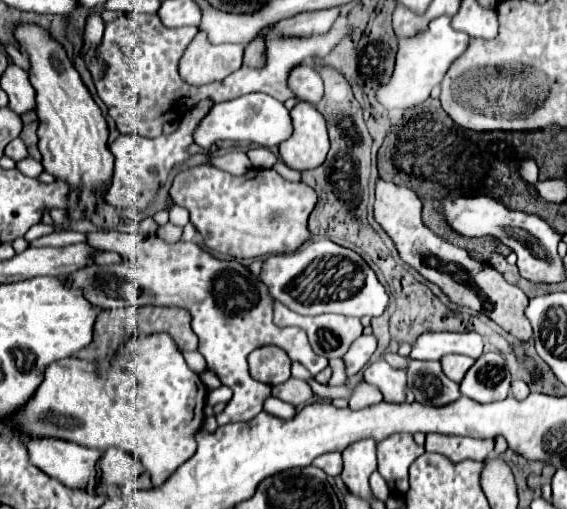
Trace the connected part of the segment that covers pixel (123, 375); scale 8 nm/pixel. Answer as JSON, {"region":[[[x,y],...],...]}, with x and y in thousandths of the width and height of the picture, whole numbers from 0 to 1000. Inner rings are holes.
{"region":[[[296,656],[236,660],[198,699],[187,723],[138,703],[92,711],[78,731],[74,754],[39,798],[39,809],[32,809],[28,821],[35,825],[39,841],[53,849],[53,857],[99,857],[106,864],[123,864],[131,872],[176,884],[194,876],[215,880],[250,908],[250,916],[265,927],[272,955],[286,955],[310,927],[310,919],[339,896],[332,888],[346,884],[342,853],[360,829],[363,778],[367,762],[356,754],[353,739],[332,723],[321,692]],[[229,774],[236,774],[236,798],[226,794]]]}

